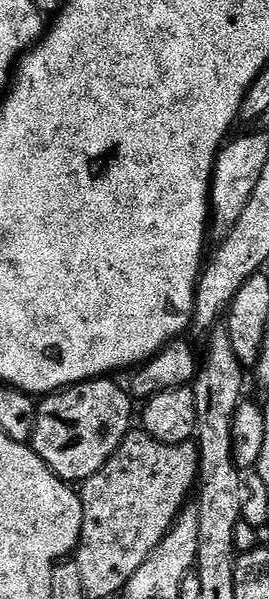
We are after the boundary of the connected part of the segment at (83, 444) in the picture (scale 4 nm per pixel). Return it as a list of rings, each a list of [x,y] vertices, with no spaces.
[[[98,378],[85,380],[82,384],[72,384],[70,388],[62,388],[60,392],[50,392],[37,405],[37,417],[35,418],[35,430],[31,447],[33,451],[43,458],[43,462],[60,480],[66,482],[84,482],[98,472],[109,461],[111,454],[131,431],[131,425],[135,420],[135,401],[124,387],[116,384],[113,378]]]

